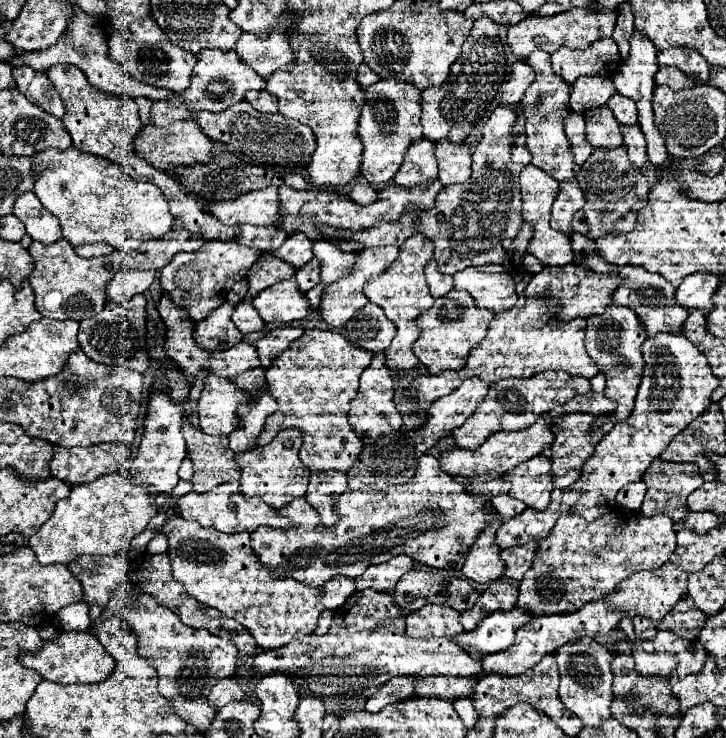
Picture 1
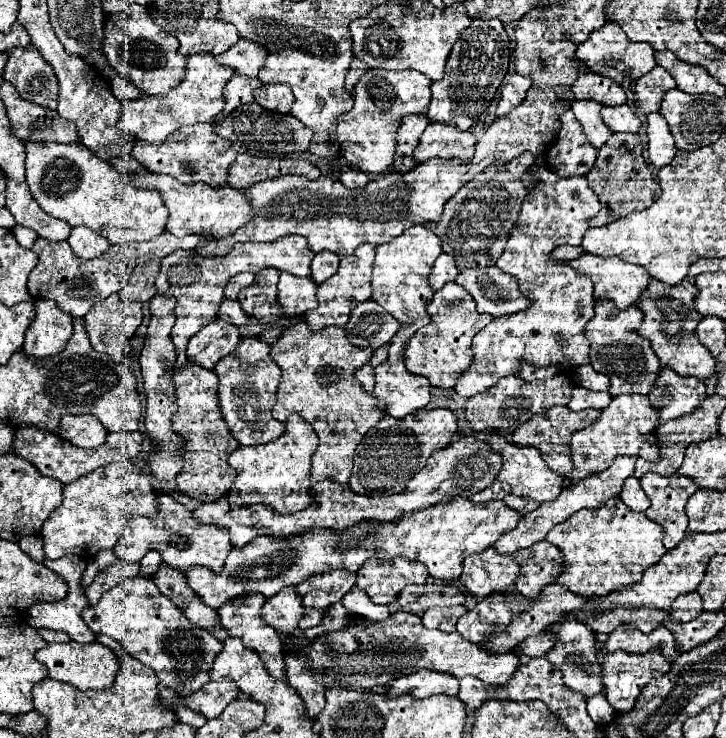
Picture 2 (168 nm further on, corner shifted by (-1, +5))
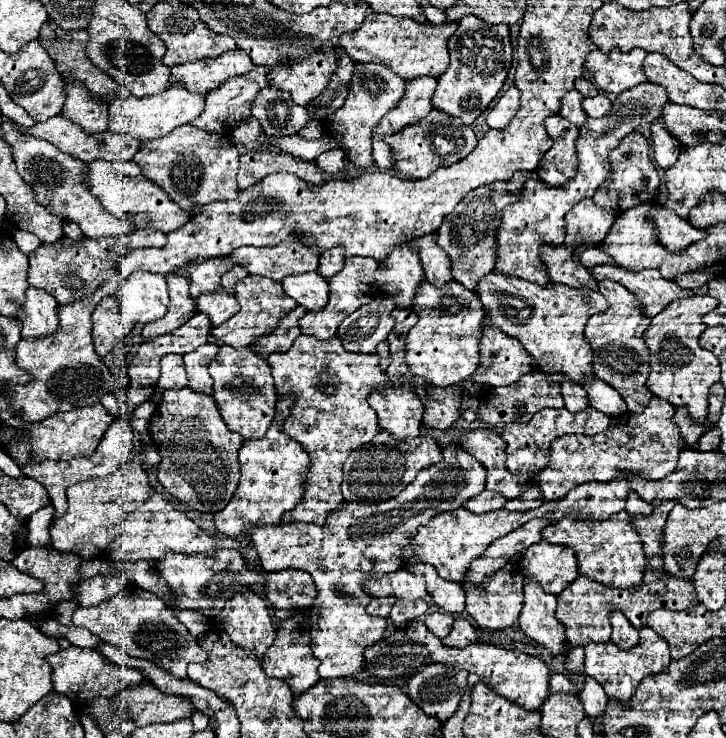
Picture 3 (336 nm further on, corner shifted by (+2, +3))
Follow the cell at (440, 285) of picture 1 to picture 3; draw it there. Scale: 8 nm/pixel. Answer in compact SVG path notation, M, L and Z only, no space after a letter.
M414 237L410 241L410 247L418 251L420 265L424 271L424 277L432 285L446 285L452 279L450 273L450 259L446 253L436 245L436 237Z

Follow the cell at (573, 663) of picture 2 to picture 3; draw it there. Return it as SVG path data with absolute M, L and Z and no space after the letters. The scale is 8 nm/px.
M524 577L524 607L518 617L520 629L528 639L534 639L552 655L566 655L564 627L554 619L554 611L556 595L544 593L534 579Z

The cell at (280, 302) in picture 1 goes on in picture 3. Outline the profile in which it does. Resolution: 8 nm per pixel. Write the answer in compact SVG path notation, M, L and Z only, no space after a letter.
M300 273L284 277L282 287L306 311L322 309L328 301L328 291L330 291L328 279L324 279L320 273Z

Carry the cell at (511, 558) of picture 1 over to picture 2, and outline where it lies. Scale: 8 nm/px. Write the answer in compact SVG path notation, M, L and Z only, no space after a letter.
M545 539L537 541L533 547L515 551L511 557L521 567L515 589L529 599L537 597L543 585L549 585L555 581L563 563L561 551Z

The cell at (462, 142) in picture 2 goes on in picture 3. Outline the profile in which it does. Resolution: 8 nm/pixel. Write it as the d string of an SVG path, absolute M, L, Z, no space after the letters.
M432 109L422 121L406 125L406 129L400 129L394 135L386 135L384 141L392 149L394 169L408 179L426 179L434 169L462 161L476 147L474 131L456 117L450 117L438 109Z

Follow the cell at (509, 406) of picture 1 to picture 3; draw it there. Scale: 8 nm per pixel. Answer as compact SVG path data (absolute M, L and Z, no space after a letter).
M528 373L526 377L520 377L512 385L490 389L488 395L480 401L478 421L488 423L488 425L504 425L504 423L510 423L510 421L526 423L526 421L532 419L534 413L538 413L544 407L564 407L560 383L550 381L544 373Z

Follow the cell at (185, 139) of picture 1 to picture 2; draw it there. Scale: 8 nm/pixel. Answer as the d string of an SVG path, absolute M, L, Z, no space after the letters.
M195 123L189 127L181 127L181 129L173 131L169 135L169 139L165 139L165 143L161 143L161 145L149 145L149 143L137 139L131 155L151 173L167 173L167 175L179 179L181 183L203 181L211 187L225 185L227 169L233 163L233 159L237 157L229 139L219 137L215 133L213 125L209 125L209 123Z

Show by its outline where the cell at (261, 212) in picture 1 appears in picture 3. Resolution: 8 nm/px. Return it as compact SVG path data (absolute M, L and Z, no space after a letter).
M102 159L92 161L86 165L84 183L86 183L88 191L100 201L100 205L110 215L130 217L130 219L134 219L134 225L138 229L152 227L152 229L160 229L162 233L170 233L170 231L186 225L190 221L190 217L194 217L192 211L180 209L174 201L170 201L170 197L166 197L166 193L162 189L158 189L158 185L154 185L152 181L142 177L142 171L134 161L126 161L126 163L110 163L110 161L102 161Z

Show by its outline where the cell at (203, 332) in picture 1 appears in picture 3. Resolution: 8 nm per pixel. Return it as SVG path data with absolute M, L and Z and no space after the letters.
M204 343L202 347L184 355L188 387L192 391L202 391L202 395L212 395L212 377L208 373L208 365L216 353L218 353L216 343Z

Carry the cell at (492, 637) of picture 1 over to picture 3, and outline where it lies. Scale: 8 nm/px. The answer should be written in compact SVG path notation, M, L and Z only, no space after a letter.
M666 501L662 503L660 507L654 509L654 513L650 517L632 517L632 525L634 529L638 529L638 535L642 537L642 545L644 545L644 553L646 553L646 573L642 577L642 585L638 585L638 589L606 589L606 585L598 585L598 581L590 581L588 577L578 577L574 581L574 585L568 585L560 597L558 597L558 609L556 609L556 619L566 627L566 651L572 651L574 647L578 645L588 645L590 641L594 643L604 643L610 639L610 611L612 609L620 609L626 619L636 627L636 629L642 629L646 625L646 619L652 611L656 609L670 609L670 611L682 611L682 609L688 609L688 607L694 607L698 605L698 597L694 593L694 583L692 581L680 581L680 579L674 579L674 577L664 577L660 575L660 567L662 567L662 527L668 519L668 513L672 511L674 507L674 501Z

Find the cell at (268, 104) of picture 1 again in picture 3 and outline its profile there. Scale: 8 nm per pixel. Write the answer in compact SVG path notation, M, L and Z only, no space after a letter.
M272 85L258 91L252 105L252 117L260 121L264 133L270 137L296 135L310 121L306 107L294 105L290 93Z

